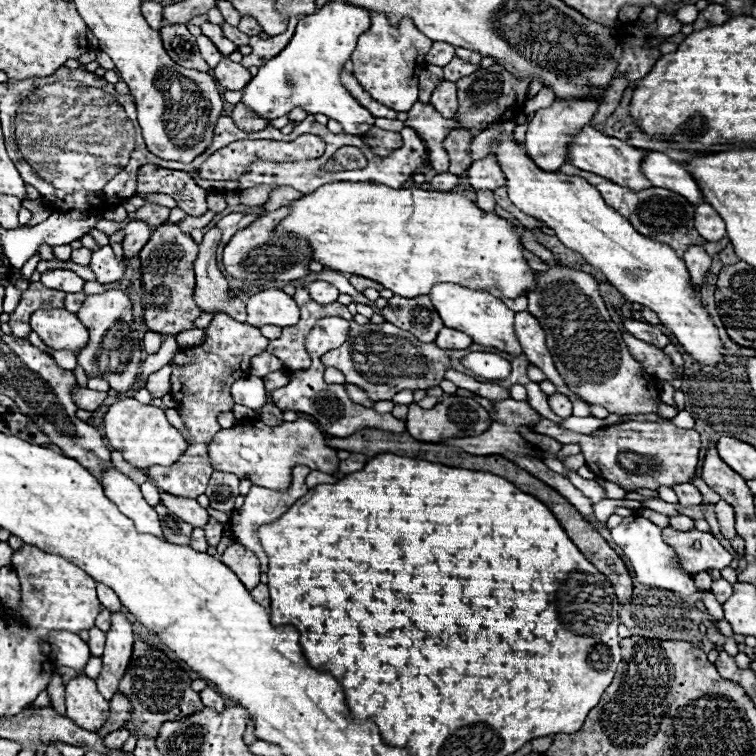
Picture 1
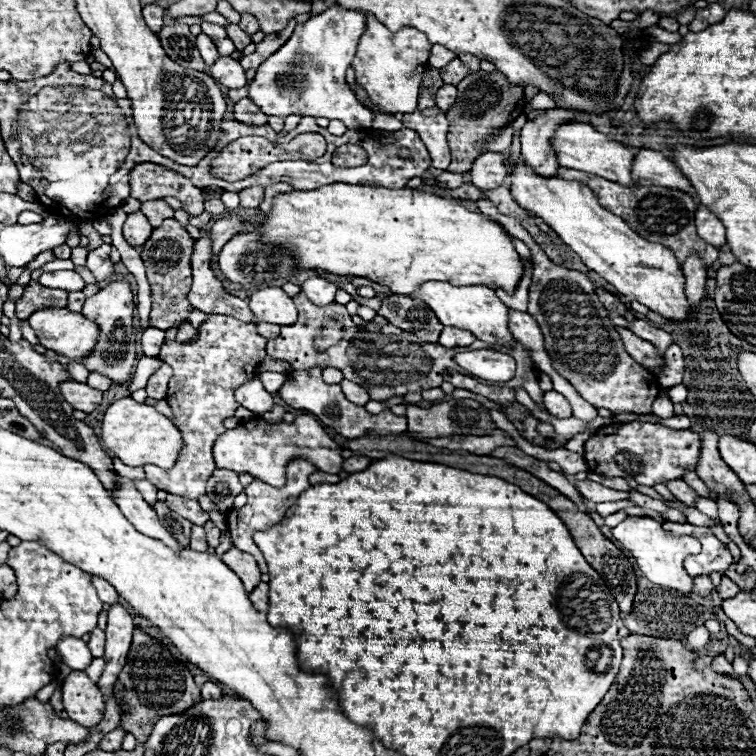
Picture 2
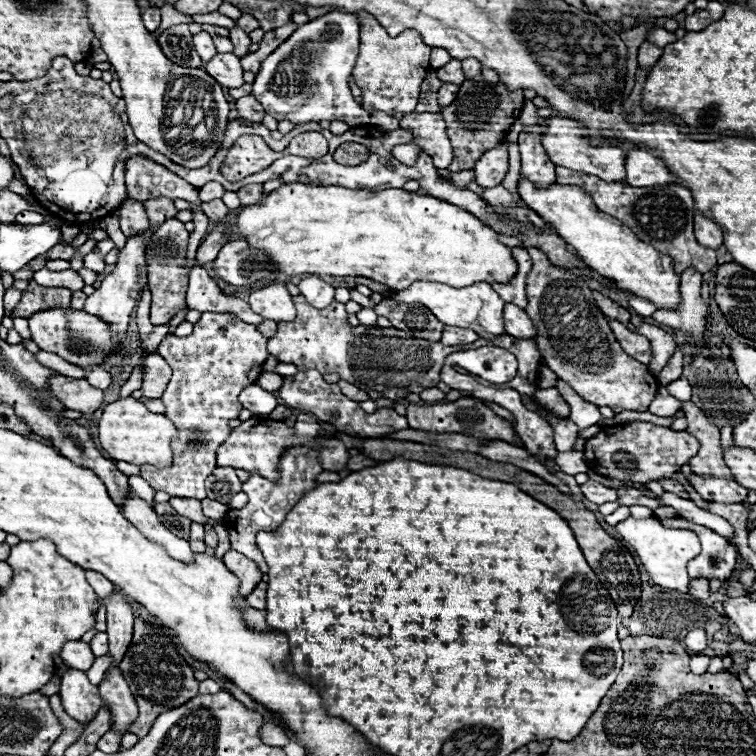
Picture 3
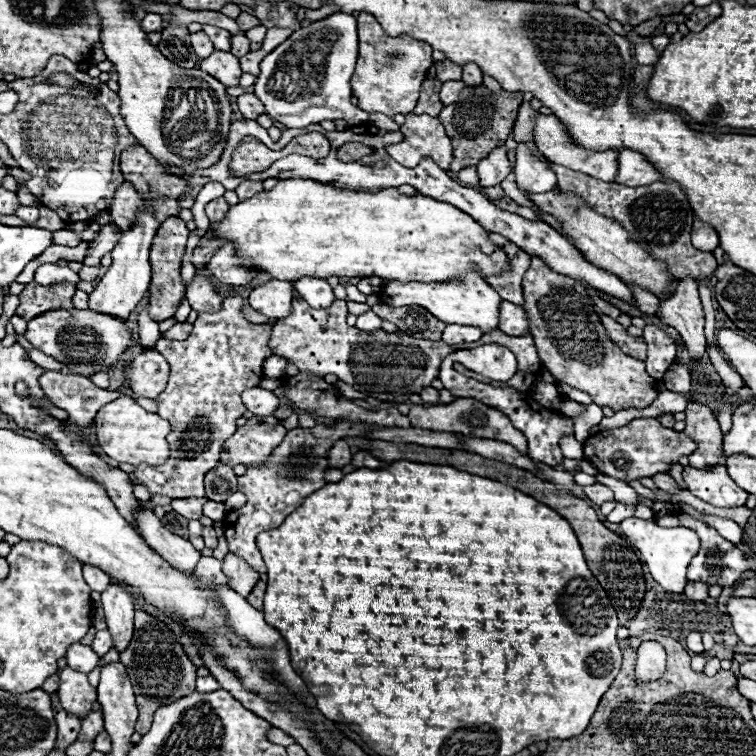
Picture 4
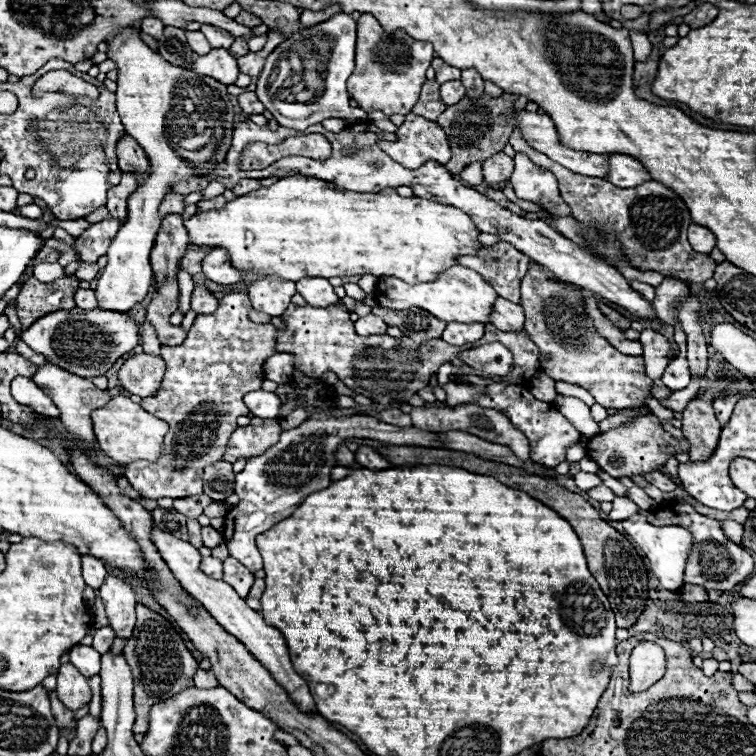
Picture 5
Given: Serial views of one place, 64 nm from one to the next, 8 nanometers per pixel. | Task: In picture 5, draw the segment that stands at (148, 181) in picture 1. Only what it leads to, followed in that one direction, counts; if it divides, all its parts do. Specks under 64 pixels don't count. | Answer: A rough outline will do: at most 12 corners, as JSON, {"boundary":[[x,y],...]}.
{"boundary":[[124,136],[116,154],[122,172],[148,176],[148,156]]}

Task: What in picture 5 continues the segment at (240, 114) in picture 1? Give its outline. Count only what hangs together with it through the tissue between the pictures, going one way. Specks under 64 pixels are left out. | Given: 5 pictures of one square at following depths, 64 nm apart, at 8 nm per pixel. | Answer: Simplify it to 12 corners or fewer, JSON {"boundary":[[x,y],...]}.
{"boundary":[[244,92],[238,96],[242,112],[248,116],[262,114],[264,106],[254,92]]}

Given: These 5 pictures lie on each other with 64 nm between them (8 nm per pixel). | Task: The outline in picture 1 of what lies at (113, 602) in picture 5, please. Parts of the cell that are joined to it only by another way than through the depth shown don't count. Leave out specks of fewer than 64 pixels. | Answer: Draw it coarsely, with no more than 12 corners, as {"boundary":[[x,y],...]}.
{"boundary":[[112,614],[96,686],[106,700],[118,692],[134,646],[132,624]]}

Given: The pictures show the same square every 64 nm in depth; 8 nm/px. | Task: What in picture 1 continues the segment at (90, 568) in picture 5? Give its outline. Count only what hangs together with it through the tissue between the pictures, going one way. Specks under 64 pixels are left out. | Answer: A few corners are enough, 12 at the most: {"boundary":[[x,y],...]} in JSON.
{"boundary":[[98,584],[98,598],[108,612],[122,610],[118,596]]}

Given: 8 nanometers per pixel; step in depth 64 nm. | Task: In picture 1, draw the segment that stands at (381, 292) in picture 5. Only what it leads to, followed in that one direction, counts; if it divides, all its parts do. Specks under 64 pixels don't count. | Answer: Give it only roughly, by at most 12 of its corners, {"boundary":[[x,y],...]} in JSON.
{"boundary":[[436,284],[444,326],[520,356],[514,314],[488,292]]}

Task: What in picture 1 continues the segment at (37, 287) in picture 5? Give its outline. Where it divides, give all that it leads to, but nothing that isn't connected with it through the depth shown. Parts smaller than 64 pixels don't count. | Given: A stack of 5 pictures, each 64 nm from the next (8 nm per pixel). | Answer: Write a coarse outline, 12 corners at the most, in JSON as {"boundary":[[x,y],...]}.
{"boundary":[[32,282],[10,320],[28,322],[36,310],[64,306],[64,292]]}

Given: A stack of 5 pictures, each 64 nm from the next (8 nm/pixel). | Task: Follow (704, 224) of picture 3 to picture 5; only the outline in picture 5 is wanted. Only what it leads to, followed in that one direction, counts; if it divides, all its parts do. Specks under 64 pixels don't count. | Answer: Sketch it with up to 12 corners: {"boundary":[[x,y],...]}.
{"boundary":[[700,224],[688,228],[692,248],[710,254],[716,236]]}

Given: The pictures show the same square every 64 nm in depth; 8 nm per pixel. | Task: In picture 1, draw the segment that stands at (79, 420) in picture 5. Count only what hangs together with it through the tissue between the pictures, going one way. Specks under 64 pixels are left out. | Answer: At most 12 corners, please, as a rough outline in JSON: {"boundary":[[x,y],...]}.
{"boundary":[[76,386],[72,398],[78,408],[94,412],[108,392]]}

